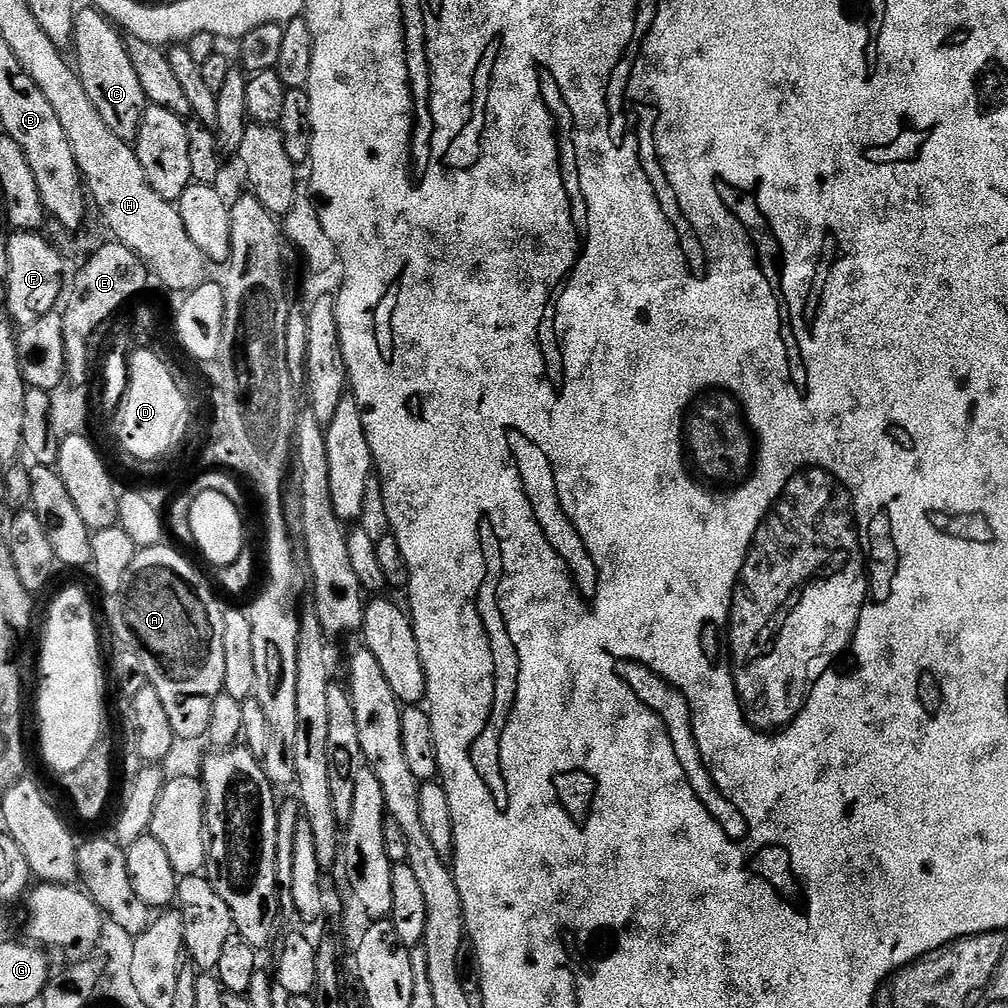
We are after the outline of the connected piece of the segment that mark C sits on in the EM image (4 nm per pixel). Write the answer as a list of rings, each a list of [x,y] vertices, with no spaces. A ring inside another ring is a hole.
[[[91,6],[81,7],[76,14],[71,47],[76,48],[76,73],[80,75],[86,94],[90,94],[90,102],[94,102],[94,110],[102,114],[102,122],[106,122],[106,126],[110,126],[110,130],[114,130],[118,138],[135,141],[146,99],[142,85],[138,82],[137,71],[130,62],[121,29],[98,9]]]

